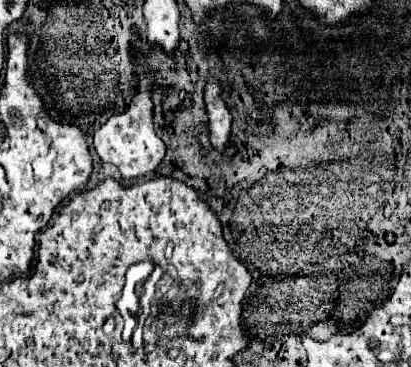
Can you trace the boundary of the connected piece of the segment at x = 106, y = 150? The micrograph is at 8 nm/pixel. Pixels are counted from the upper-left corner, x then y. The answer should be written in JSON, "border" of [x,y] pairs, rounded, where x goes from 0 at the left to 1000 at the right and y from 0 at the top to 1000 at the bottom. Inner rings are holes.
{"border":[[[345,207],[341,213],[341,234],[336,234],[336,256],[321,272],[321,289],[311,289],[302,300],[302,311],[292,316],[268,316],[258,338],[248,338],[234,360],[229,360],[229,403],[238,414],[238,425],[248,431],[248,441],[277,447],[302,490],[321,490],[336,480],[350,480],[360,469],[370,469],[399,431],[404,398],[399,387],[380,371],[372,343],[372,278],[365,272],[365,223]]]}

